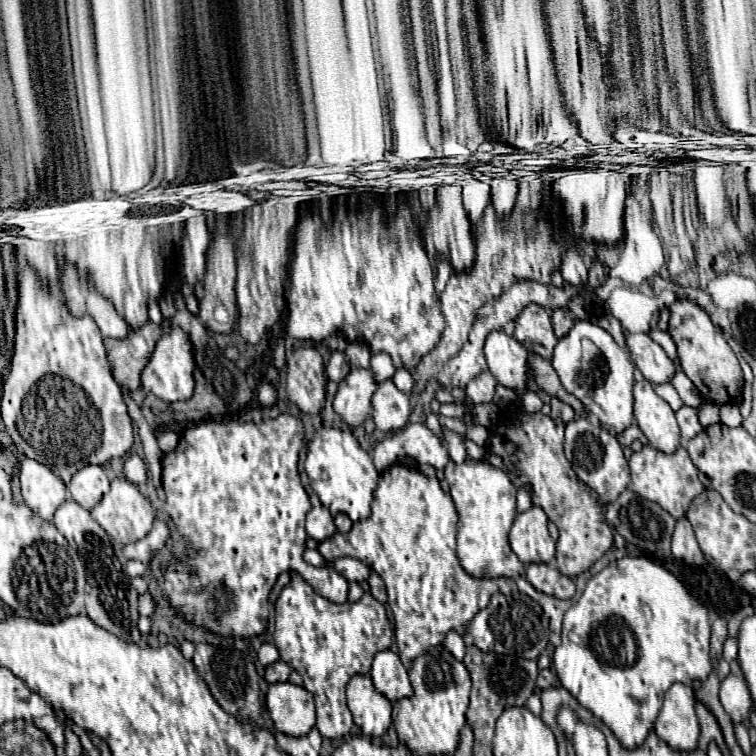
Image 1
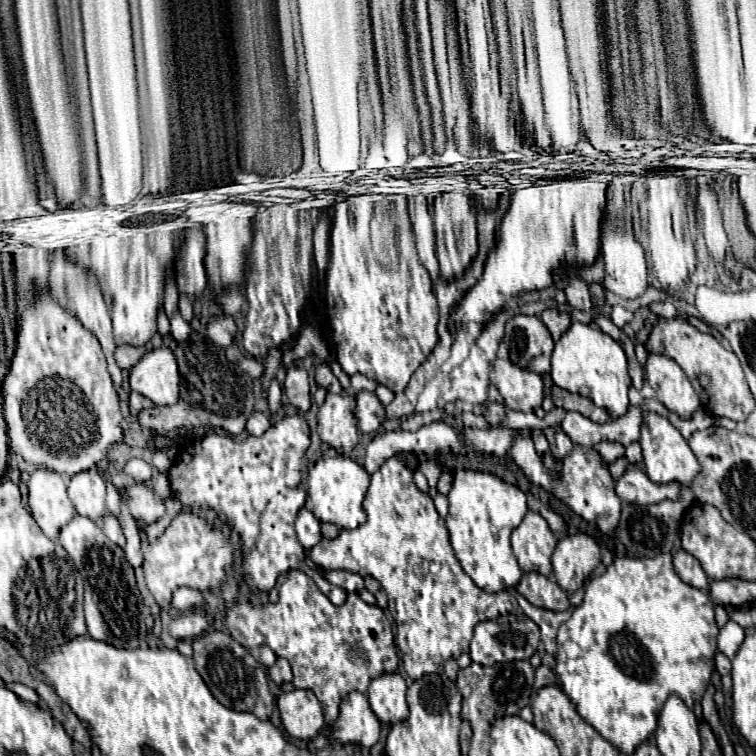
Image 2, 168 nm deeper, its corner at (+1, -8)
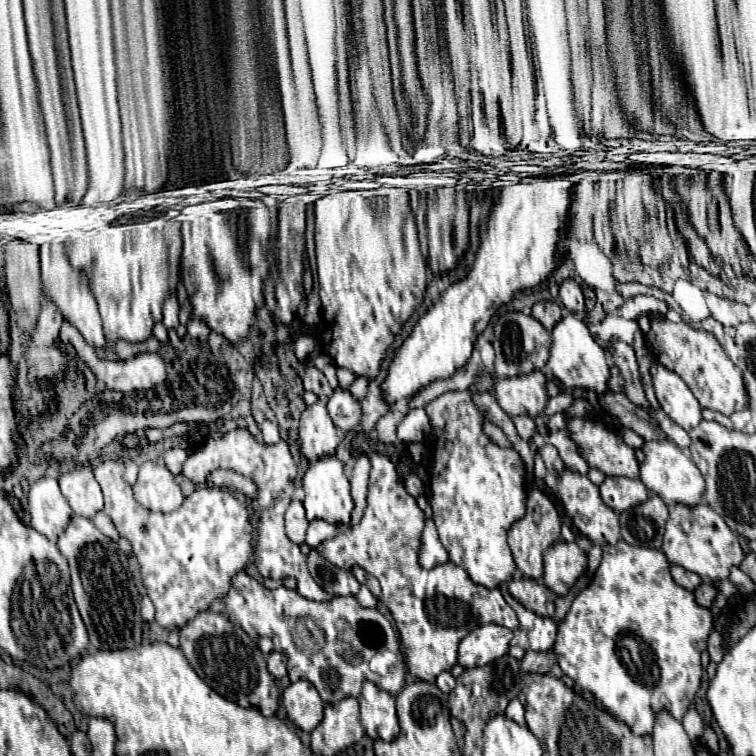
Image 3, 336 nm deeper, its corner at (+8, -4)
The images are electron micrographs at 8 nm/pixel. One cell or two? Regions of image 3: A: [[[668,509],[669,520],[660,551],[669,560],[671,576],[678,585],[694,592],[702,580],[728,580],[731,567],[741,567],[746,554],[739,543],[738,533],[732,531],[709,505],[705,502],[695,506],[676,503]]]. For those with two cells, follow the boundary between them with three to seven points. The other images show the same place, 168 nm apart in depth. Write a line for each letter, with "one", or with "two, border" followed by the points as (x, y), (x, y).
A: two, border (670, 564), (676, 563), (692, 571), (701, 580)

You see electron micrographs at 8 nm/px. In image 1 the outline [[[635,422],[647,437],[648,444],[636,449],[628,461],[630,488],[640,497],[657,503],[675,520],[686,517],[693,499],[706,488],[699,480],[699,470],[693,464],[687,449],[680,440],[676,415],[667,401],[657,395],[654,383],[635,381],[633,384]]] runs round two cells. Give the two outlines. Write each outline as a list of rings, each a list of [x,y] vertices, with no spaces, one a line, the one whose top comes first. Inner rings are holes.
[[[634,380],[633,398],[635,422],[647,437],[649,446],[671,454],[683,445],[675,412],[657,395],[654,383]]]
[[[648,444],[636,449],[628,461],[630,470],[630,488],[640,497],[657,503],[665,511],[669,512],[675,520],[686,517],[693,499],[706,488],[699,480],[699,470],[693,464],[684,445],[677,447],[671,454],[658,451]]]

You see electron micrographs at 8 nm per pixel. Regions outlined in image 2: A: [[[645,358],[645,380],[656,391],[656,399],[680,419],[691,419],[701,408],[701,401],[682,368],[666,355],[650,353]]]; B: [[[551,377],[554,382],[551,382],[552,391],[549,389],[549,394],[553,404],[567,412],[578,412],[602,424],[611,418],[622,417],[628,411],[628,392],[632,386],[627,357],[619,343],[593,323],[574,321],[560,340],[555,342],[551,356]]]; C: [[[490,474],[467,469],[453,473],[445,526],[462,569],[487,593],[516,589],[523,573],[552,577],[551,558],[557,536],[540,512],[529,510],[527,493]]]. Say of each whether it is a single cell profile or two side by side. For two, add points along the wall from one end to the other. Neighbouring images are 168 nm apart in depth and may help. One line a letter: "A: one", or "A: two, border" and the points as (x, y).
A: one
B: two, border (552, 385), (557, 385), (565, 390), (589, 398), (598, 406), (605, 408), (611, 417)
C: two, border (528, 509), (510, 533), (510, 545), (518, 566), (523, 572)

